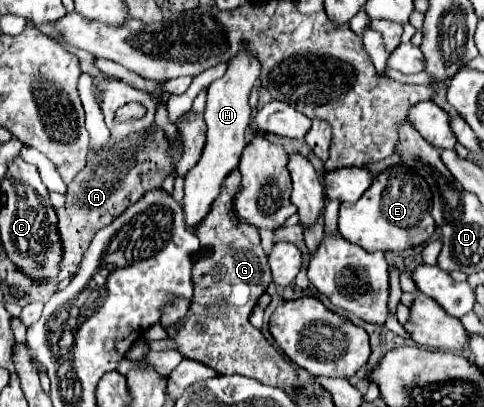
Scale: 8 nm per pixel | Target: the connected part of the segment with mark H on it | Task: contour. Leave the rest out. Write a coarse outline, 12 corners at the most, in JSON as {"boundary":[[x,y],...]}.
{"boundary":[[229,61],[207,89],[207,141],[185,175],[195,227],[239,165],[261,65]]}

